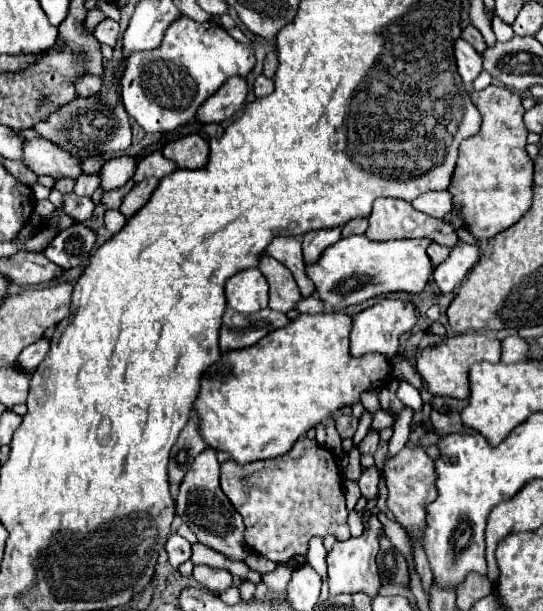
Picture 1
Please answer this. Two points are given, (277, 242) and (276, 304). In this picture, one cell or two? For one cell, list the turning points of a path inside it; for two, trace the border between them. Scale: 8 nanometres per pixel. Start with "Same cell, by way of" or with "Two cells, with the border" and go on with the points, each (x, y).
Two cells, with the border (265, 254), (276, 259), (276, 261), (285, 265), (292, 272), (303, 297)

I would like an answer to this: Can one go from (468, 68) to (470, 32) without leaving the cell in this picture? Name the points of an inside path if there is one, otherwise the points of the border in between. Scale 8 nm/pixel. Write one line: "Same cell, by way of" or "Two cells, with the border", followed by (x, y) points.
Two cells, with the border (461, 36), (470, 45), (472, 45), (472, 47), (474, 47), (474, 49), (479, 54), (481, 54)

